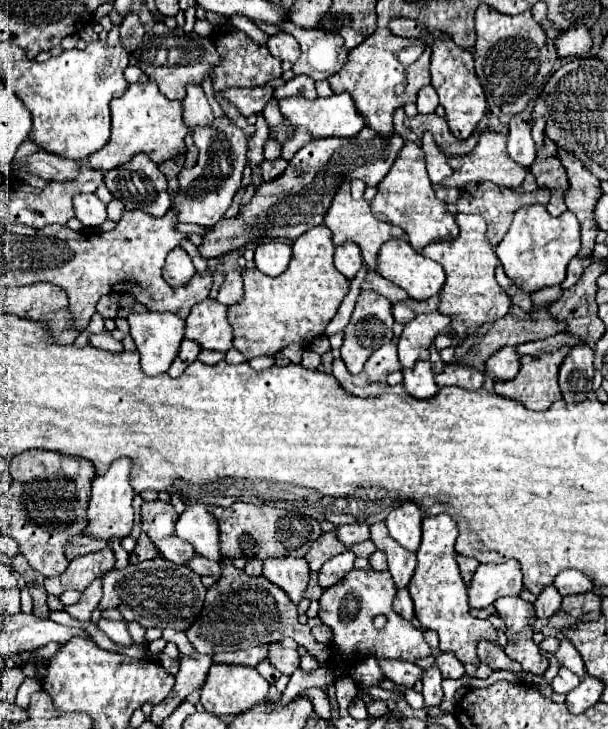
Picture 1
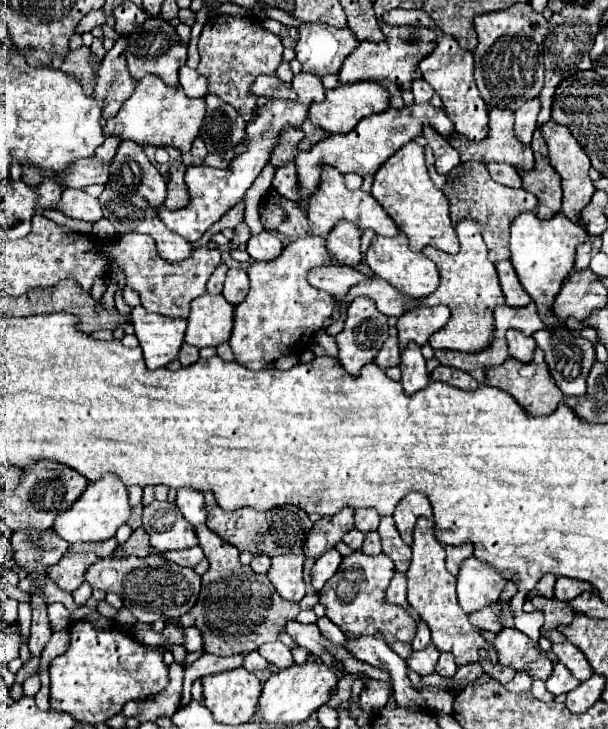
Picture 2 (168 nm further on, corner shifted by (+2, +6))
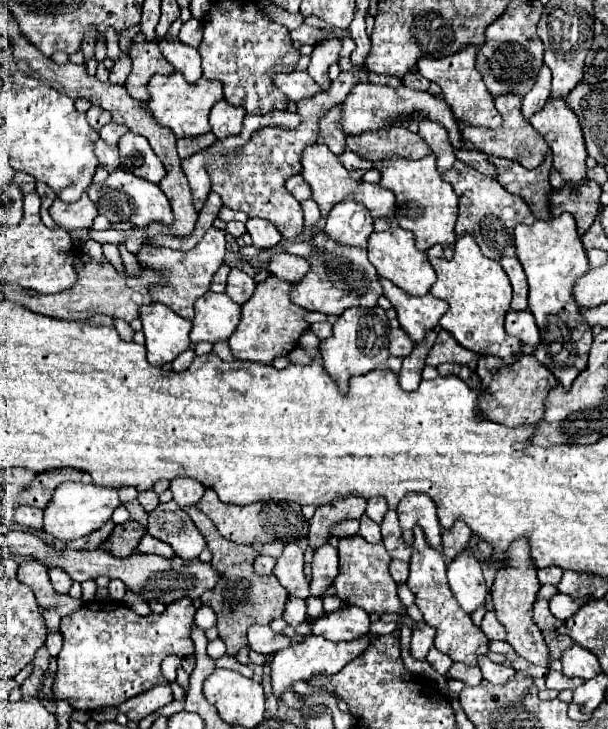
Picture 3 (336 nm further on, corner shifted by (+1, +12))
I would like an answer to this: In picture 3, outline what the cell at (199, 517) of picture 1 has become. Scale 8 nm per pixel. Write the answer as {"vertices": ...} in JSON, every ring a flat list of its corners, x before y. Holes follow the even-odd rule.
{"vertices":[[182,476,182,478,174,478,174,480,170,482,170,490,172,490,172,494,174,494,174,502,176,502,180,508,186,508,186,506,196,504,196,502,202,498,202,494,204,494,206,488,204,488,202,482,194,480,194,478]]}

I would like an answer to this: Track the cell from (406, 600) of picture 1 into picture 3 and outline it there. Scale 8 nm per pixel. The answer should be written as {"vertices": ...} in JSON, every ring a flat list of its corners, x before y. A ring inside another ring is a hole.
{"vertices":[[392,560,390,562,390,574,392,574,396,584,406,582,406,578,408,578,408,564,402,562,402,560]]}

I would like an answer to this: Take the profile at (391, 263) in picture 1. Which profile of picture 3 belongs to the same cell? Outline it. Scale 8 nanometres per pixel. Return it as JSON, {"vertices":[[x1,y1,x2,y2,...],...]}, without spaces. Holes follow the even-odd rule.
{"vertices":[[394,224,390,230,386,232,372,232,368,238,368,258,374,264,374,268,378,270,378,274,386,280,392,280,392,284,396,284,398,288,402,288,404,292,412,294,412,296,422,296,430,292,430,286,436,280,436,272,428,262,428,256,422,254,416,248,414,242,414,234,410,234,408,230,400,228,398,224]]}

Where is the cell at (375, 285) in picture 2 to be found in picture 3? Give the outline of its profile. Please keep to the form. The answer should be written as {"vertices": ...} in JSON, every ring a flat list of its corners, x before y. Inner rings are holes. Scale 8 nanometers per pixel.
{"vertices":[[316,232,312,236,312,246,318,252,306,256,306,260,310,260,310,272,290,288,290,298,294,304,300,304,300,308,310,312,322,312,326,316,340,316,346,308,352,306,376,306,382,294,382,286,378,272,368,262,366,250,342,246,330,240,324,232]]}

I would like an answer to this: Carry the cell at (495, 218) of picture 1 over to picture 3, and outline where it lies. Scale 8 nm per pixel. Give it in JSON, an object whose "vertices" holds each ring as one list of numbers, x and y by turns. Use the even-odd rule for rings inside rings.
{"vertices":[[456,160,454,166,442,174,442,178,452,184,454,192,460,198,460,216,456,222,456,236,464,236,464,234,474,236,476,244,482,248,482,254,490,260,502,260,504,256,514,256,516,224,534,224,536,220,528,204,520,196,506,192,494,178,480,174,478,170,466,166,460,160]]}

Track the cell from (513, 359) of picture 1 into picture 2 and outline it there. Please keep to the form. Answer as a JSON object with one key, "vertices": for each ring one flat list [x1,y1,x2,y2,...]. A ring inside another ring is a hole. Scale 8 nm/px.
{"vertices":[[509,330,507,332,507,346,509,346,509,356,519,360,519,362,531,362,533,360,533,350,535,350,535,340,531,336,521,334,519,330]]}

